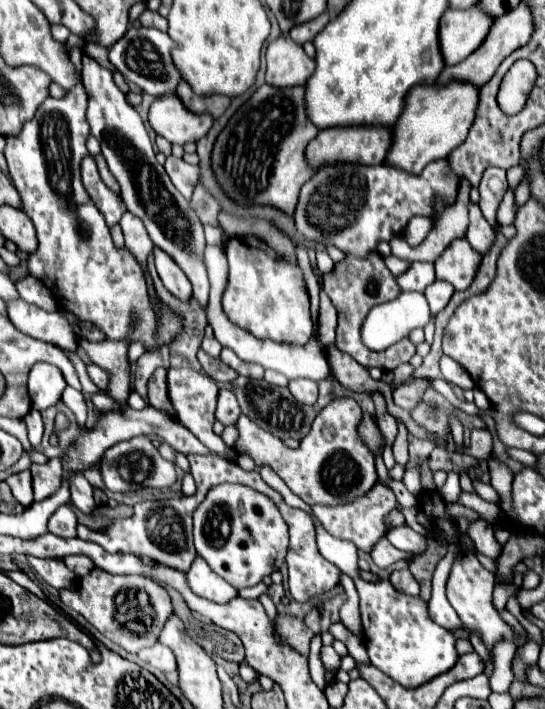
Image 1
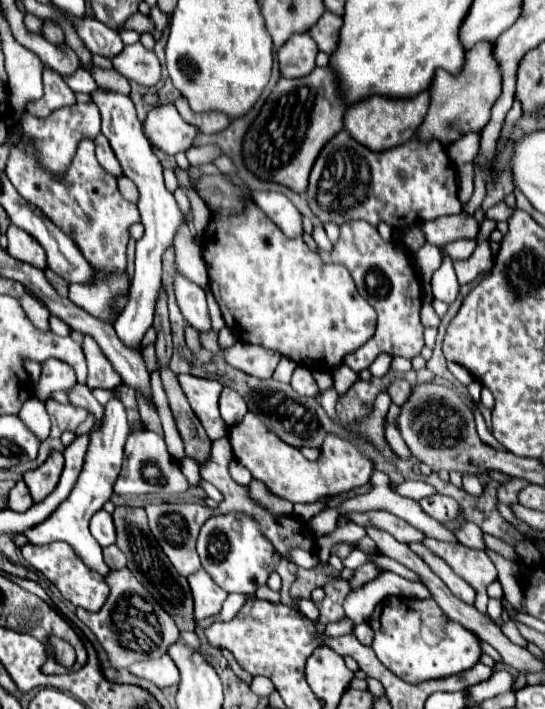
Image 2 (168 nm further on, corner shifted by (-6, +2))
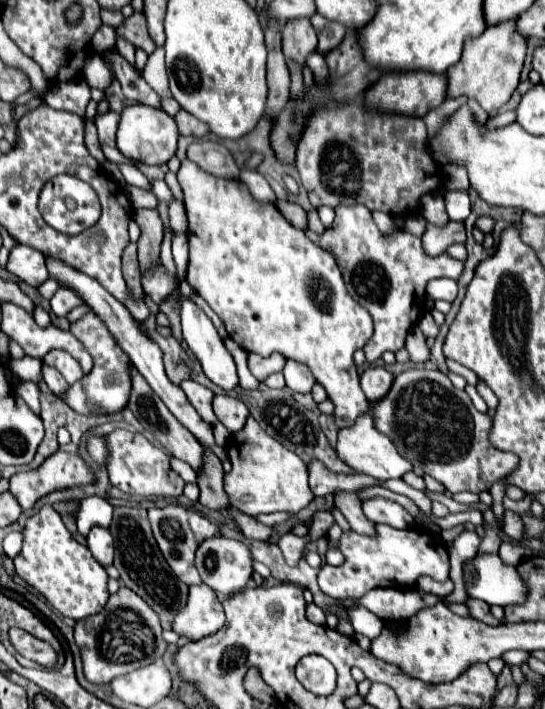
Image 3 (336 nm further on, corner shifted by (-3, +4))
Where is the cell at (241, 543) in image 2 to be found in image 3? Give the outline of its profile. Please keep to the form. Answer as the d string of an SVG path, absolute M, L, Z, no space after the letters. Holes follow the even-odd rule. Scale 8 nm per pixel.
M211 536L207 540L203 540L203 544L199 544L197 548L197 556L195 556L195 566L201 574L201 580L205 584L209 584L217 594L235 594L241 592L247 582L253 576L253 556L251 550L237 538L229 538L229 536Z

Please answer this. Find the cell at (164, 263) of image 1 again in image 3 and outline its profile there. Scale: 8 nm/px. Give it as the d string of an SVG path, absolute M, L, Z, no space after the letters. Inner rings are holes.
M189 298L181 302L181 324L183 338L199 358L203 372L221 388L231 390L239 384L233 356L227 352L221 336L205 312Z

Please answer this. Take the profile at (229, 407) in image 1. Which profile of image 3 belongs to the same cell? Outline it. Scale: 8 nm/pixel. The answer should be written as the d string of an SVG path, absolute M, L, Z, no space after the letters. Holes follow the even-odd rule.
M215 396L213 400L213 410L219 418L219 422L231 432L239 432L249 416L247 412L247 406L239 400L239 398L233 398L233 396Z

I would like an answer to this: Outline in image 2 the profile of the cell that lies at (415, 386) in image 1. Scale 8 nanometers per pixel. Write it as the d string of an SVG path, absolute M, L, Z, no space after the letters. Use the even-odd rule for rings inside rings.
M404 378L394 380L394 382L386 388L386 392L390 394L390 398L392 398L392 402L394 402L396 406L402 406L402 402L406 402L406 398L410 396L410 390L412 390L412 386L410 386Z

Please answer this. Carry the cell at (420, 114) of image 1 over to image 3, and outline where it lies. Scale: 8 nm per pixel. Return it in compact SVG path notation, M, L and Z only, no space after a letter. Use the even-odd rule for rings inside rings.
M509 20L487 28L475 40L467 40L465 48L467 54L463 54L461 62L445 72L447 98L467 96L477 100L487 114L495 114L511 98L519 84L519 74L525 58L525 38L515 30L515 20Z

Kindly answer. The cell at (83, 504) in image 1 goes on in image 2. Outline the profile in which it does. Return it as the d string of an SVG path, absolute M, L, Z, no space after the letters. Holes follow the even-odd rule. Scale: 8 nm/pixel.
M100 510L98 514L92 516L92 520L90 520L90 532L92 532L92 536L96 538L96 542L102 548L116 544L116 532L114 532L112 516L108 512L104 512L104 510Z

